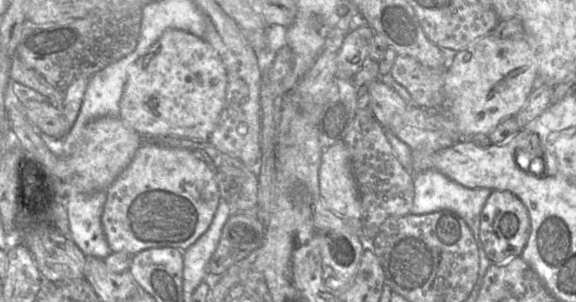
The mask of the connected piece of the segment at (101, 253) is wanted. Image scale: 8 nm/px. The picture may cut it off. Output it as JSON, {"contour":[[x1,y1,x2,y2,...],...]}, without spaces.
{"contour":[[106,191,81,193,65,199,70,239,85,256,105,259,112,253,101,224,105,202]]}

